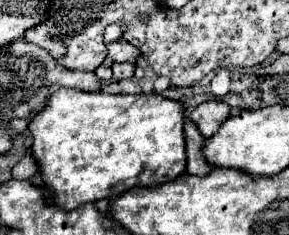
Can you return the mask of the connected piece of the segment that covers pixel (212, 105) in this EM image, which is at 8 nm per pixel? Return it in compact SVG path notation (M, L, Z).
M207 100L207 102L201 102L191 112L191 120L197 124L201 134L207 138L207 136L215 134L215 130L221 126L221 122L229 116L229 110L231 110L231 106L221 100Z

